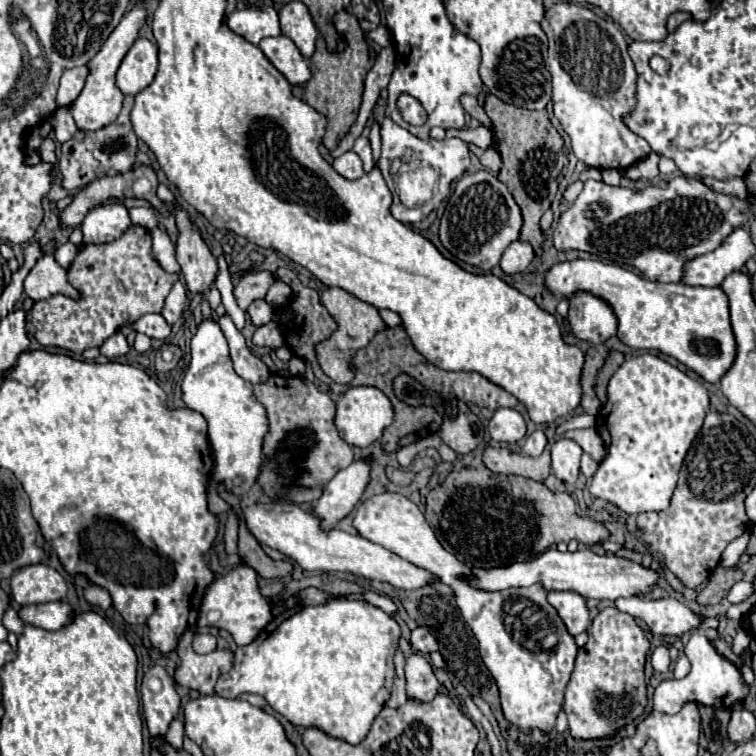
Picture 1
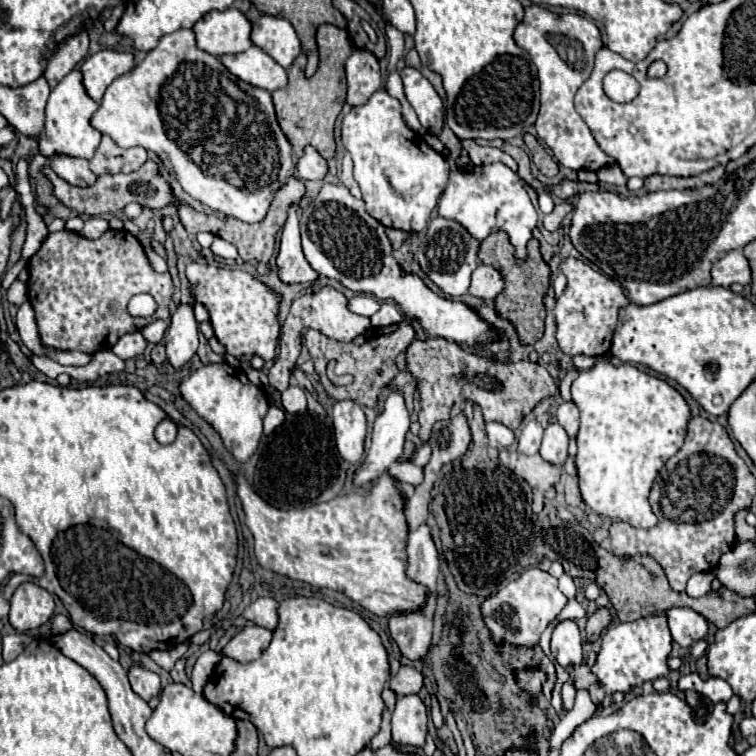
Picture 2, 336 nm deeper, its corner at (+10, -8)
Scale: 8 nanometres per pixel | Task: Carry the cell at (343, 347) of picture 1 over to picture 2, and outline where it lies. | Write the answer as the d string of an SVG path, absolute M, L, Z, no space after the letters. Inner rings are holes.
M322 286L318 292L304 294L304 296L296 298L292 302L290 314L288 314L282 330L286 332L286 336L292 336L294 338L304 328L314 328L314 330L322 332L328 338L334 338L334 340L340 340L340 342L352 342L356 336L364 334L370 326L372 326L370 324L370 318L358 316L358 314L354 314L348 308L348 298L344 296L344 292L340 292L340 290L332 288L332 286Z

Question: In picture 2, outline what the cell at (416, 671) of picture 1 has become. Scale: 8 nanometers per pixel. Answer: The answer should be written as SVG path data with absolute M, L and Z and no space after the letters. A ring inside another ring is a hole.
M402 696L392 714L392 742L398 746L422 748L426 740L426 706L418 696Z

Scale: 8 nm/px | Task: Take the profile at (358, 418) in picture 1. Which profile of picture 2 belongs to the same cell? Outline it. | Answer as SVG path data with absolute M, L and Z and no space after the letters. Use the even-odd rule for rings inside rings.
M340 400L332 408L336 446L342 458L350 464L358 464L364 454L366 416L354 400Z

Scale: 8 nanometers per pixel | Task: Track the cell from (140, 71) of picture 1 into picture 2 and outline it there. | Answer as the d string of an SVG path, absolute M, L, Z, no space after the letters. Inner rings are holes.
M100 50L92 56L88 56L82 66L82 84L86 86L86 94L100 102L104 96L104 90L110 86L110 82L134 68L134 56L128 52L116 52L116 50Z

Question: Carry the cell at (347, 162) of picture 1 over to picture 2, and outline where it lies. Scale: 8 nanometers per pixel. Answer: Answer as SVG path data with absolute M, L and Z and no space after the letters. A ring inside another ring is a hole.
M306 146L304 154L296 158L296 178L300 180L320 180L326 176L326 172L326 160L312 146Z

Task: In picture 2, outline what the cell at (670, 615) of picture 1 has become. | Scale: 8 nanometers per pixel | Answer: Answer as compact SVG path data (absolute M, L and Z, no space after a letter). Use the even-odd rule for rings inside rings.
M670 608L666 614L668 614L668 626L672 632L672 638L680 646L688 648L694 642L706 638L708 622L698 612L690 608Z

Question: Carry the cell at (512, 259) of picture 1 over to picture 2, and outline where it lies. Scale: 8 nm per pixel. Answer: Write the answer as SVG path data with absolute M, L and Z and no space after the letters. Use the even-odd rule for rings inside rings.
M478 264L478 268L472 274L472 284L468 288L468 292L472 296L478 296L482 300L492 300L496 298L500 292L504 290L504 280L502 274L498 270L494 270L492 266L484 266Z

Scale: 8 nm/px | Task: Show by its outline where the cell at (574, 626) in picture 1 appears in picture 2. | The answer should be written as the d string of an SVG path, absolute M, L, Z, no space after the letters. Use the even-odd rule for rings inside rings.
M564 620L554 628L550 654L562 668L578 666L582 662L582 636L572 620Z

